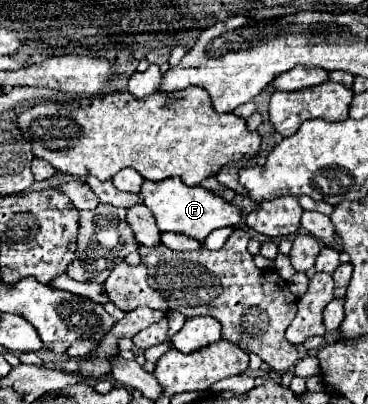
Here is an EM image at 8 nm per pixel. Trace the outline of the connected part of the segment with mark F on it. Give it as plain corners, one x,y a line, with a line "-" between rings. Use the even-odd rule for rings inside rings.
166,178
162,182
146,180
142,184
140,196
142,196
144,204
152,210
160,232
180,232
198,242
204,242
206,236
216,228
236,226
242,222
242,212
236,204
230,204
230,202
222,200
220,196
210,194
210,190
206,190
202,186
196,186
196,188
186,186
180,178

